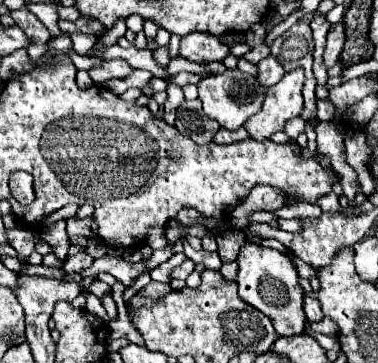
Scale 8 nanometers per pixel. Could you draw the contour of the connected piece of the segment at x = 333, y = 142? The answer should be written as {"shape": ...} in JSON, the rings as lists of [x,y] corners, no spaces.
{"shape":[[[318,121],[318,125],[316,125],[316,143],[318,143],[318,153],[328,155],[332,167],[336,167],[336,173],[346,179],[346,183],[342,185],[344,195],[348,197],[348,201],[354,201],[354,197],[360,189],[360,181],[358,181],[356,171],[346,161],[344,135],[336,129],[334,121]]]}

